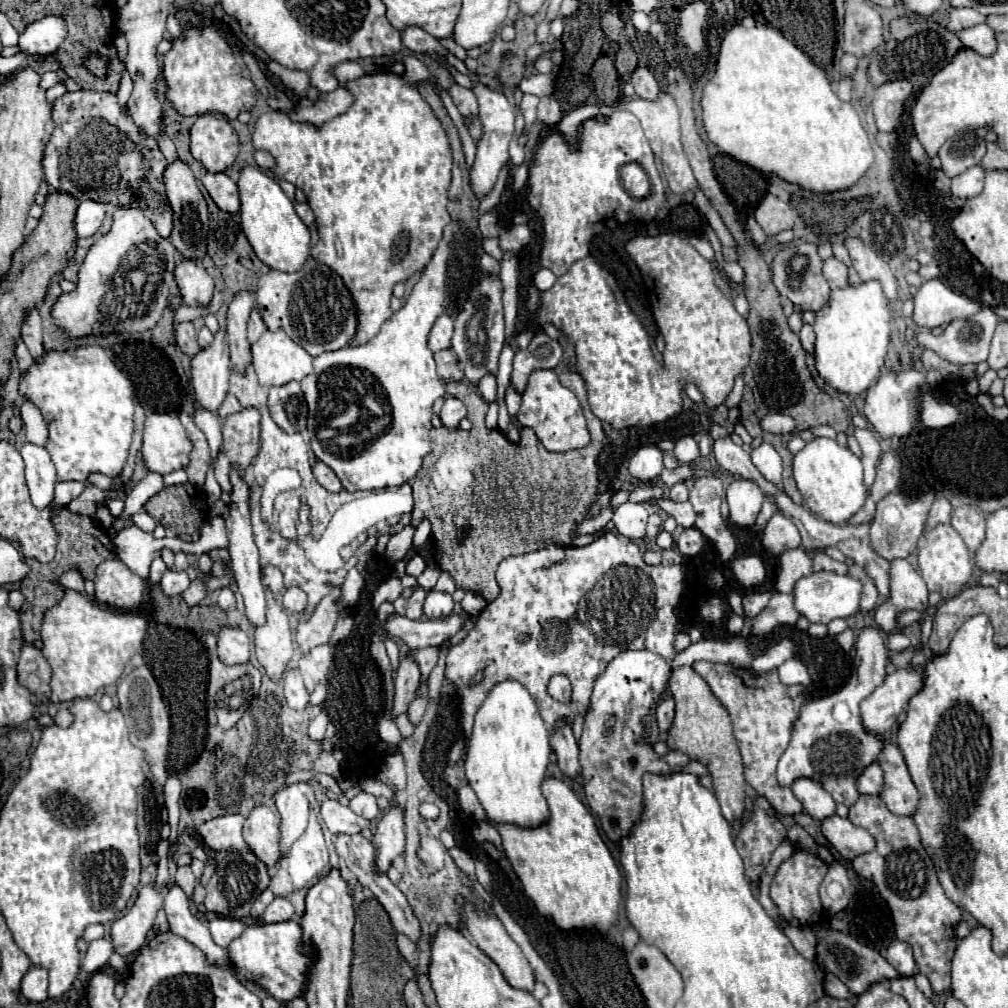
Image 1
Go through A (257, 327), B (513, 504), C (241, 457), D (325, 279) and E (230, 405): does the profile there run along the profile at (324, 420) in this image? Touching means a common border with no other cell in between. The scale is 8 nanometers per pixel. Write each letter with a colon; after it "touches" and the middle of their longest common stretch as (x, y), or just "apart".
A: apart
B: touches (425, 456)
C: apart
D: touches (331, 350)
E: apart

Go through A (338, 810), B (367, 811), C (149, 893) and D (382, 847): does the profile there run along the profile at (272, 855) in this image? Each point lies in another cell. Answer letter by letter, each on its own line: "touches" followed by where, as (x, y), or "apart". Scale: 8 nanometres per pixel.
A: apart
B: apart
C: apart
D: apart

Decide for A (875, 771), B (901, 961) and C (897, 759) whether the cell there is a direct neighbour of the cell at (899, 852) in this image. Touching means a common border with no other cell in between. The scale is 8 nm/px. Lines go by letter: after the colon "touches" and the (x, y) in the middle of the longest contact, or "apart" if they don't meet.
A: touches (869, 794)
B: touches (912, 950)
C: touches (890, 810)

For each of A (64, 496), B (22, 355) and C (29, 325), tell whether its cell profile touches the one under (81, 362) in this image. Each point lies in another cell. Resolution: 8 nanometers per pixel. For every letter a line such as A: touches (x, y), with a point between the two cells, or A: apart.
A: touches (72, 480)
B: touches (28, 369)
C: touches (41, 361)

